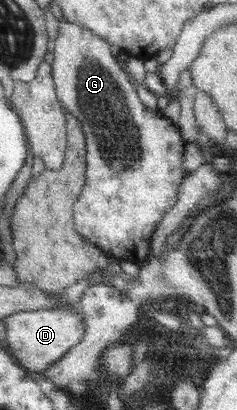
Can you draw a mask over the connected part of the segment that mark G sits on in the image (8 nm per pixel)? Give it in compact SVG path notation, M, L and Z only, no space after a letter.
M62 17L53 51L55 58L51 64L59 100L65 111L84 123L84 134L87 135L87 182L75 205L76 230L102 248L104 253L114 255L120 264L121 261L132 261L145 265L152 249L151 238L166 211L176 204L180 183L184 175L188 176L182 169L181 159L186 141L176 123L144 106L131 75L118 65L118 59L112 55L110 43L92 28L68 22Z

